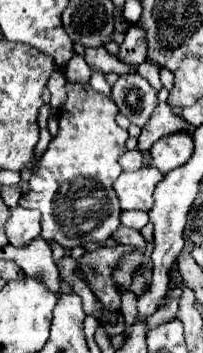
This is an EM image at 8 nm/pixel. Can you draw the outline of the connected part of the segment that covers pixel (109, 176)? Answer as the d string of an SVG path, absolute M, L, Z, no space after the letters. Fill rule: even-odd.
M66 82L68 98L60 108L58 134L50 140L46 154L38 162L38 172L28 182L28 192L22 194L18 204L22 208L36 208L42 212L42 236L48 242L58 242L66 250L74 246L82 246L86 242L100 242L104 244L120 226L120 204L112 190L114 180L120 176L122 168L118 158L126 152L128 132L116 124L118 108L110 96L96 92L88 82Z

